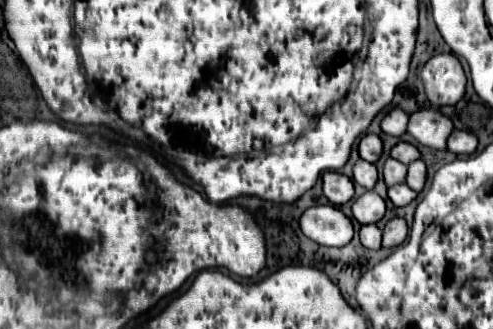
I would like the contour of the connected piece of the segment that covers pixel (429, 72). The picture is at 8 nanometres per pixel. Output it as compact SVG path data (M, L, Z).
M443 53L431 57L423 67L423 83L427 99L441 105L455 105L465 95L465 73L455 55Z

